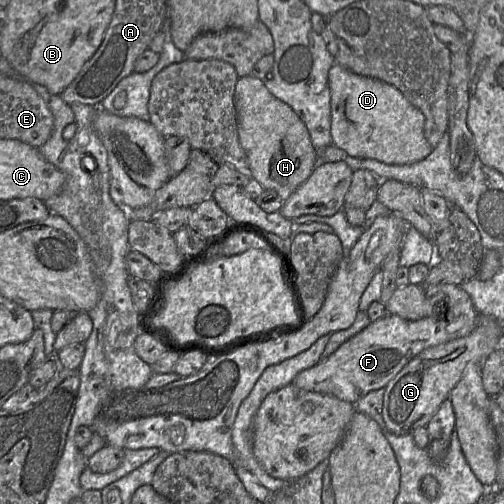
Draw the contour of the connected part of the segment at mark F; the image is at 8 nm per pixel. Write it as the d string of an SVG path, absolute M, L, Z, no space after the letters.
M439 284L425 288L425 295L429 299L438 294L445 294L444 299L449 299L458 305L456 306L458 314L452 321L438 317L446 309L444 301L435 307L433 315L418 320L406 320L398 315L387 313L345 341L329 357L299 372L291 383L297 388L330 394L350 403L358 401L370 391L385 387L412 358L424 349L464 337L477 326L479 312L469 294L460 285Z

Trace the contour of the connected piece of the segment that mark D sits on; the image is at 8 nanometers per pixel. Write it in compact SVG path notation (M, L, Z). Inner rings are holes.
M335 63L328 74L333 145L350 156L389 165L425 159L433 150L424 136L425 117L394 86L360 76Z

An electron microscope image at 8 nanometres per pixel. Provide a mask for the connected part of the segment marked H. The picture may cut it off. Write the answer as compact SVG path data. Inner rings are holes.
M252 75L239 77L235 87L234 104L239 143L246 154L251 178L256 180L264 190L274 191L284 202L313 173L320 162L320 151L313 146L308 129L301 118L289 105L273 96L260 79Z

